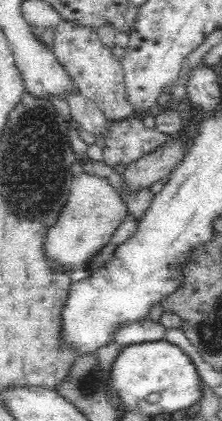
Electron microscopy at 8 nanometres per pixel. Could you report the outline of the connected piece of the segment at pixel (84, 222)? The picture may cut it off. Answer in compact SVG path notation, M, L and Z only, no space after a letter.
M87 173L74 177L67 205L61 210L56 224L49 228L43 246L44 260L54 272L59 271L68 276L78 269L87 270L91 260L111 242L117 226L127 216L125 200L105 179Z

